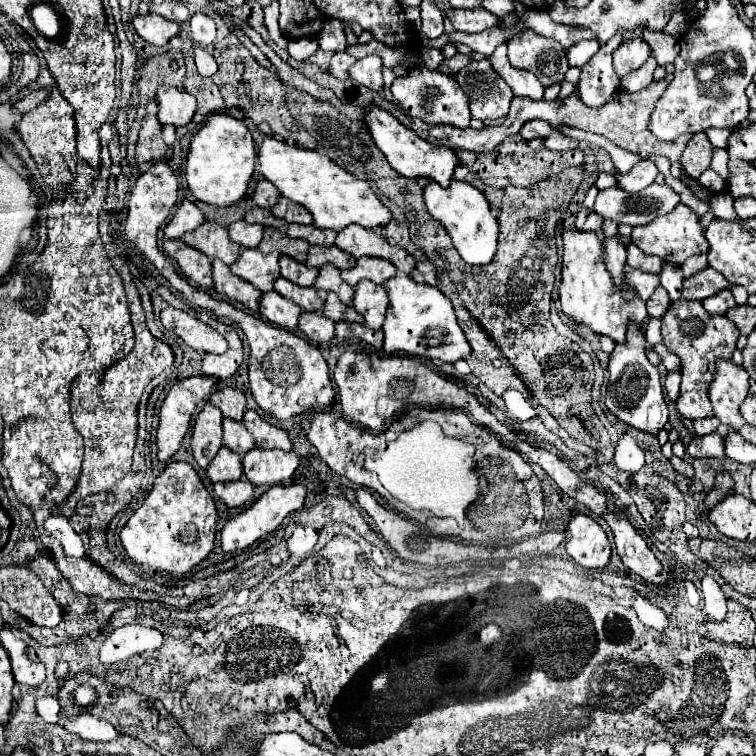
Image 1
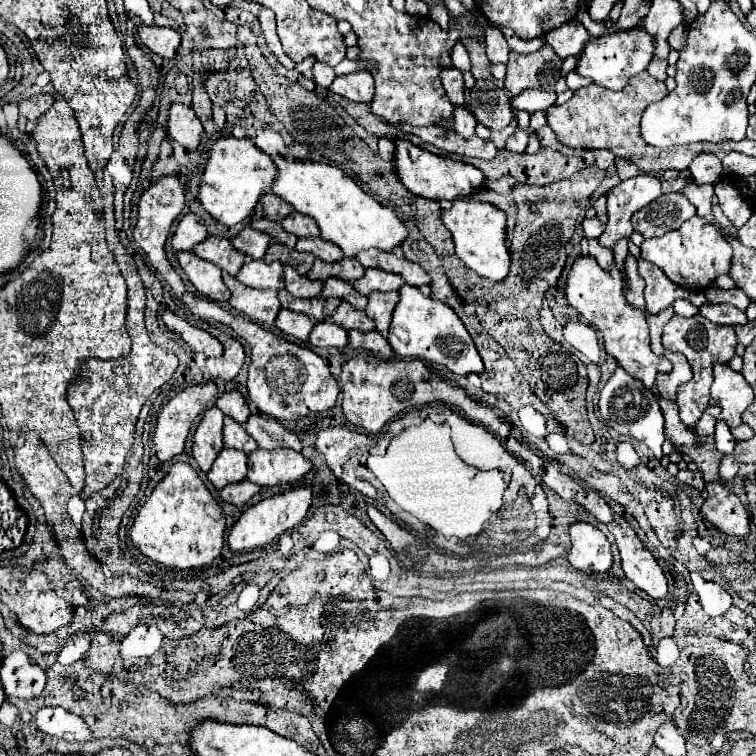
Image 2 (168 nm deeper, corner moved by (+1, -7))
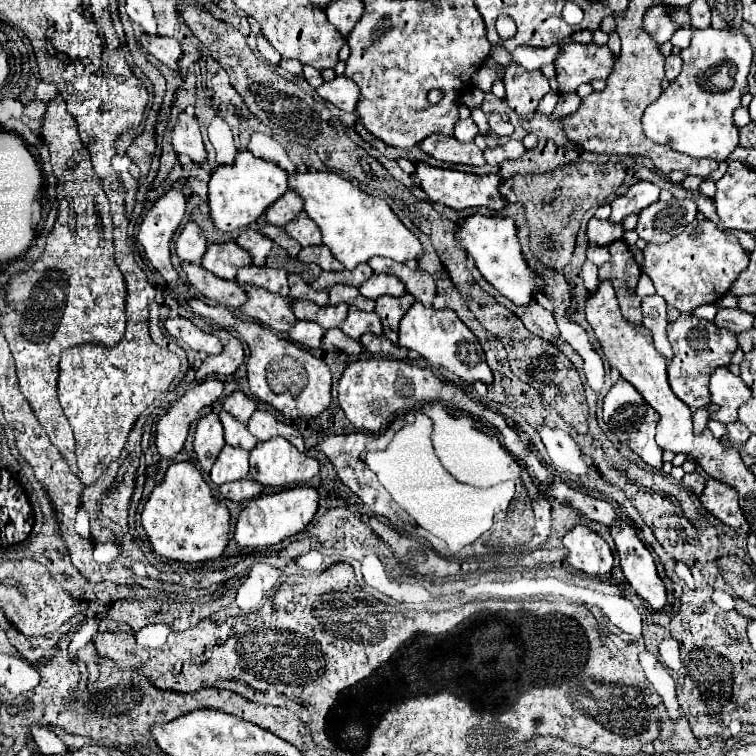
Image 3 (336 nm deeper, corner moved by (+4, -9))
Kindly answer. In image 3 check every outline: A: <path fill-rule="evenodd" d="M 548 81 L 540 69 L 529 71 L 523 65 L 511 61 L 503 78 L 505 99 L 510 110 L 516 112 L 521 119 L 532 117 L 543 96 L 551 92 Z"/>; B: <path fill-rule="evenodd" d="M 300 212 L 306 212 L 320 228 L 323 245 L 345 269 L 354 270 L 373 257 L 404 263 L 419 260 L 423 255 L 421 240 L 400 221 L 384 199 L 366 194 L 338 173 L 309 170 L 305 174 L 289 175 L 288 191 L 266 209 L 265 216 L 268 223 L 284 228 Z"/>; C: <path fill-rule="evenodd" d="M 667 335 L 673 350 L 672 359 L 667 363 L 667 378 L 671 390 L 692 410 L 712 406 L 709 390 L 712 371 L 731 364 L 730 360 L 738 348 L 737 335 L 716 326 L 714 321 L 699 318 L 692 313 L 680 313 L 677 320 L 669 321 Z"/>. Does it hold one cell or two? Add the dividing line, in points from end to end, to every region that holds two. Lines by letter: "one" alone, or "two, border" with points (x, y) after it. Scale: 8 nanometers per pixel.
A: one
B: two, border (289, 190), (295, 191), (301, 197), (303, 200), (303, 211)
C: one

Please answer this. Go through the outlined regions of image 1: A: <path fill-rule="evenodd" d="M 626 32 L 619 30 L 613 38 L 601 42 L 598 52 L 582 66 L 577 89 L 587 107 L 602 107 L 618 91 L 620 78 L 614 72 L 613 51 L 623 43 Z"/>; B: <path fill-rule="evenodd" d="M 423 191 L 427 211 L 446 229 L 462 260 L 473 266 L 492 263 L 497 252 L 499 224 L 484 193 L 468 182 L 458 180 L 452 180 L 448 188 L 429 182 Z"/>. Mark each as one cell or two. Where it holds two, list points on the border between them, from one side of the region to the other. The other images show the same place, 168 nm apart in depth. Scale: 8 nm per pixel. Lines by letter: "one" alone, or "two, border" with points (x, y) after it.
A: one
B: one

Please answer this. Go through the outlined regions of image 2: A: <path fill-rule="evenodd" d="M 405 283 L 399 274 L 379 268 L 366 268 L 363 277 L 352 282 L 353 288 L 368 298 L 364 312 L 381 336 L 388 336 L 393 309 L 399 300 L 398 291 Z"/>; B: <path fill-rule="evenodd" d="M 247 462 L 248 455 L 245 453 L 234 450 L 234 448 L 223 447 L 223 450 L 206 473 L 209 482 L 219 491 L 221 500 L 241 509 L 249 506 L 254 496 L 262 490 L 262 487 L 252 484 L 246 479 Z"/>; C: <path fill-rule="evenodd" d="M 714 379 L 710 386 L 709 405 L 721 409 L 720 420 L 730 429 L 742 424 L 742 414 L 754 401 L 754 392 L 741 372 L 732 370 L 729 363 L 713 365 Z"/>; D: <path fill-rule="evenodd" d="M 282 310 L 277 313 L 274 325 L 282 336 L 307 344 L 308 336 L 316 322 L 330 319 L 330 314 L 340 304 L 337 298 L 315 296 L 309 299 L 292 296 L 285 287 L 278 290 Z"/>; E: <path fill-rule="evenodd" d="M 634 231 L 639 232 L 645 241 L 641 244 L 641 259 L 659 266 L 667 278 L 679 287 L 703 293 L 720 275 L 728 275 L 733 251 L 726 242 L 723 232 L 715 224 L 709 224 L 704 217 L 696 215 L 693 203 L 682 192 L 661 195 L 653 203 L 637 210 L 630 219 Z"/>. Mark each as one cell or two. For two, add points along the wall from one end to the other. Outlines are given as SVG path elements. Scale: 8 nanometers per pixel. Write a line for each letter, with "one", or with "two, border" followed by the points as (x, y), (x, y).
A: two, border (397, 291), (373, 290), (366, 295)
B: two, border (246, 479), (225, 485), (218, 490)
C: one
D: two, border (282, 308), (304, 313), (316, 321)
E: two, border (695, 215), (692, 215), (675, 228), (667, 230), (660, 236), (645, 239)

